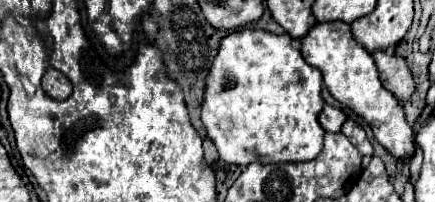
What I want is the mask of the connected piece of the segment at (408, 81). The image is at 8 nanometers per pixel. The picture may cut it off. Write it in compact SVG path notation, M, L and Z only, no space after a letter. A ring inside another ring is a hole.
M377 51L373 53L375 65L379 67L379 75L381 75L381 83L399 99L399 101L407 101L411 99L411 95L415 93L415 81L407 69L405 59L395 57L391 53L385 51Z

